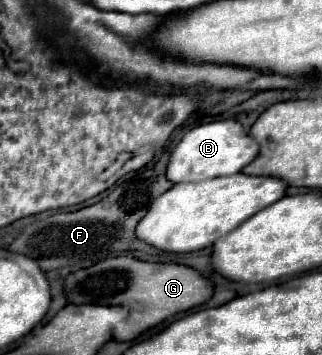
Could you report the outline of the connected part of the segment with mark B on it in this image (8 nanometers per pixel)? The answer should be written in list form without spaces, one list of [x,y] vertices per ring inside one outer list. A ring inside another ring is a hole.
[[[233,118],[215,120],[185,132],[177,148],[171,152],[171,160],[167,164],[167,178],[177,184],[177,182],[207,180],[217,176],[231,176],[235,172],[241,172],[243,166],[251,164],[255,154],[259,154],[259,142],[251,138],[249,128],[245,128],[241,122]]]

